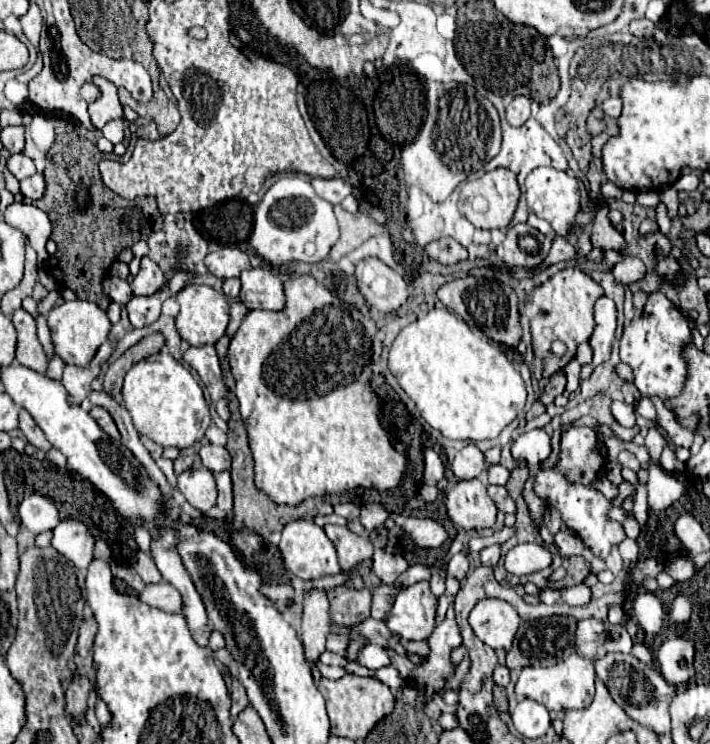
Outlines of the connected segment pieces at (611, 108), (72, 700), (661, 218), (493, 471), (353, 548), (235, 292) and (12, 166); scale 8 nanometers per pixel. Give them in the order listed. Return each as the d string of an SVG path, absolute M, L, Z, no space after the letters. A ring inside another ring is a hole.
M613 96L613 98L607 98L607 100L601 104L601 108L603 108L603 112L605 112L607 116L617 118L617 116L621 114L623 104L621 104L621 98L619 98L619 96Z
M75 676L65 692L65 712L77 724L85 724L85 710L87 710L87 696L89 696L89 678Z
M663 202L657 206L657 224L659 224L659 230L667 236L669 228L671 228L671 218L667 216L667 208Z
M501 464L489 468L489 484L505 484L509 480L509 470Z
M327 524L325 532L337 548L337 556L339 556L339 564L341 564L343 572L351 570L355 564L359 564L363 560L371 560L373 544L367 538L353 534L347 526Z
M229 278L229 280L223 280L223 294L225 294L227 298L237 300L237 298L239 298L239 288L241 288L239 278Z
M11 154L9 160L7 160L7 168L17 180L25 180L25 178L29 178L29 176L33 176L37 172L33 160L23 156L23 154Z

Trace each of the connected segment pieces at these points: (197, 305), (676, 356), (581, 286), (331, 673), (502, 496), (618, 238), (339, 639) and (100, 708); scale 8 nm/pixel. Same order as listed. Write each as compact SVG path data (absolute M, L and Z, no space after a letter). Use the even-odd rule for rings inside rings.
M189 284L177 292L177 302L181 306L175 326L179 336L191 344L191 346L203 346L203 344L215 344L223 334L229 324L229 302L221 292L215 292L209 286L203 284Z
M653 292L647 298L647 304L641 314L637 314L625 328L621 336L619 356L621 362L629 364L633 370L633 384L641 392L639 402L635 404L635 410L653 420L653 402L651 396L657 396L661 400L669 400L681 394L681 388L687 380L687 364L681 356L681 348L691 342L691 328L687 324L687 318L681 314L681 310L667 300L663 292Z
M563 268L557 274L553 274L547 282L535 286L535 290L527 296L525 302L525 314L531 324L531 336L533 336L533 352L535 356L543 358L543 378L553 376L555 372L563 370L565 364L575 356L575 350L581 342L587 342L595 328L593 318L593 304L597 298L603 296L603 288L585 272L579 268ZM555 340L565 342L567 352L565 356L557 358L551 352L551 344Z
M317 660L317 668L319 668L319 672L325 676L325 678L341 678L341 676L345 676L347 674L347 670L345 668L337 668L337 666L325 666L325 664L321 664L319 660Z
M489 486L487 494L491 496L491 500L495 502L495 506L505 512L505 514L513 514L515 512L515 502L511 500L511 496L507 494L507 490L503 486Z
M601 204L597 208L597 216L595 216L595 224L593 224L593 232L591 232L591 242L593 246L599 246L603 250L625 250L625 238L619 230L613 228L613 224L607 218L609 212L609 204Z
M329 634L329 638L327 638L327 650L333 650L333 652L345 656L345 654L347 654L347 642L349 642L347 636Z
M97 698L97 702L95 702L95 714L97 714L97 720L101 722L101 726L109 724L109 720L111 720L111 712L109 712L109 708L105 706L105 702L103 702L101 698Z

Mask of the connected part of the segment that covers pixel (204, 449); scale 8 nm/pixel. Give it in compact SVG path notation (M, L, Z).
M205 444L205 446L201 446L199 456L203 460L203 466L209 468L211 472L223 472L223 470L231 468L231 456L225 446Z

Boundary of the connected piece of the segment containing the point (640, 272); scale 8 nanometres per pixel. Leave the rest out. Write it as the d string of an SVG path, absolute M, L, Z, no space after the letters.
M625 256L615 268L613 268L615 282L621 286L629 286L645 276L645 264L635 256Z

